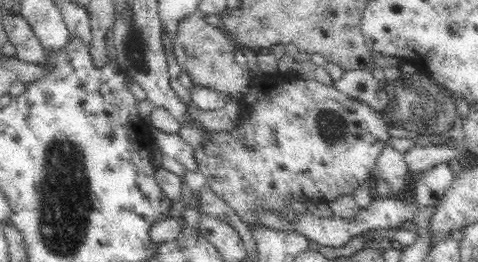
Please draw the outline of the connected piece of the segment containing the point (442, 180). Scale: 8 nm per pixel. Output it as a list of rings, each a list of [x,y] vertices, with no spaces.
[[[389,143],[378,156],[376,166],[381,179],[384,179],[390,185],[390,199],[395,199],[395,201],[405,199],[405,201],[409,201],[417,207],[417,212],[422,207],[437,207],[443,201],[445,193],[455,178],[447,163],[435,165],[426,171],[422,171],[422,173],[411,173],[408,164],[404,161],[403,154]]]

